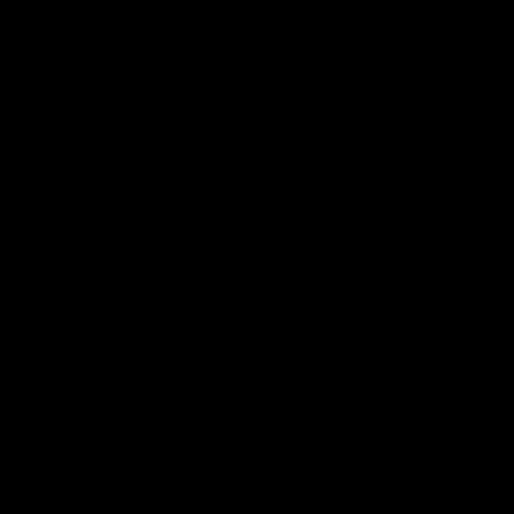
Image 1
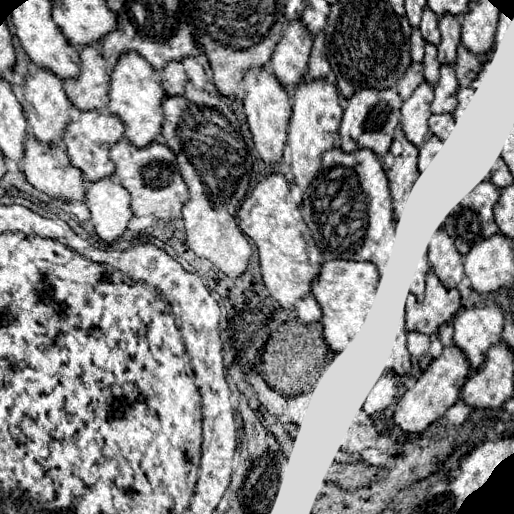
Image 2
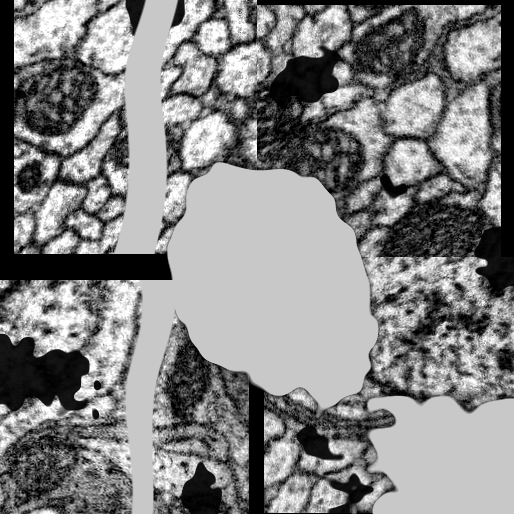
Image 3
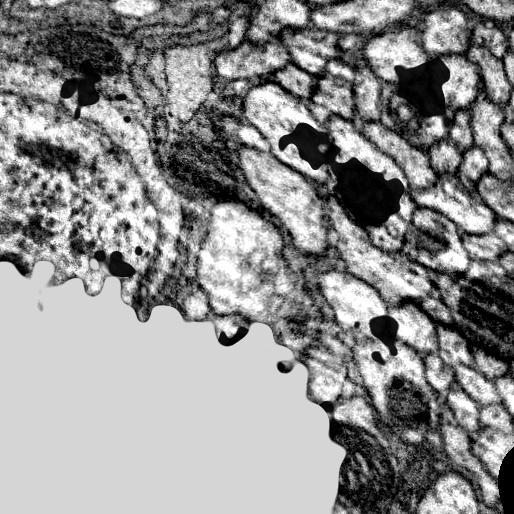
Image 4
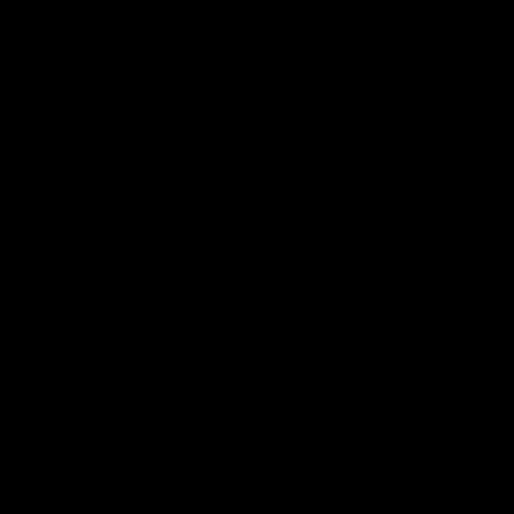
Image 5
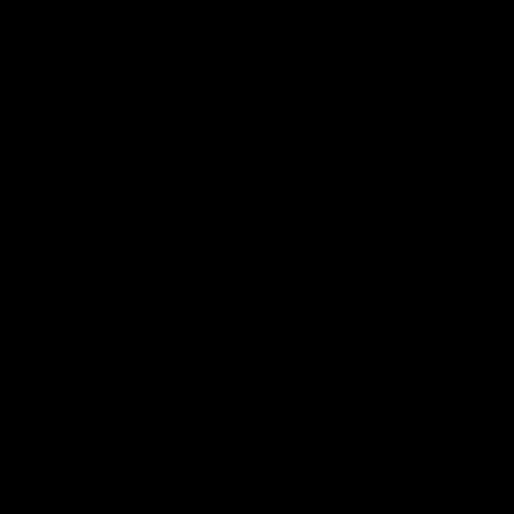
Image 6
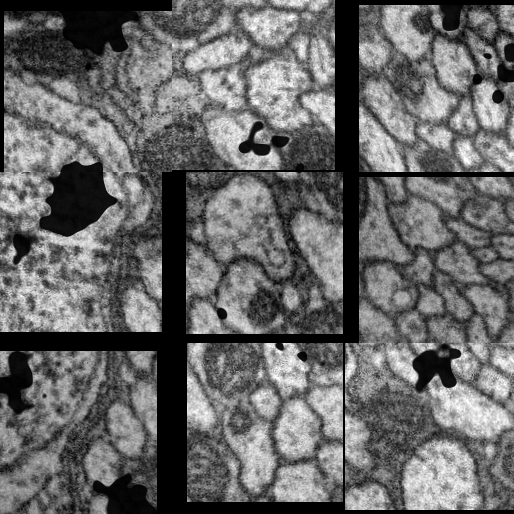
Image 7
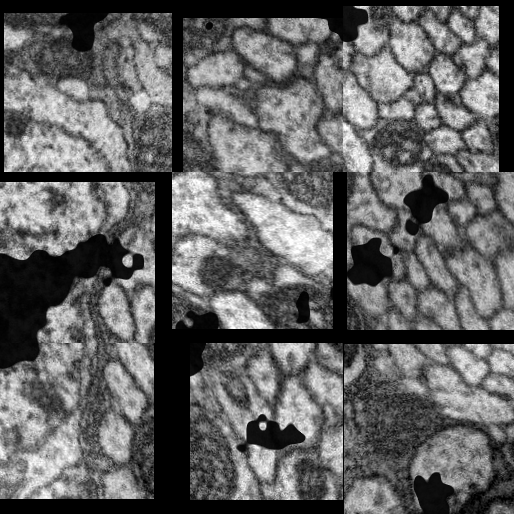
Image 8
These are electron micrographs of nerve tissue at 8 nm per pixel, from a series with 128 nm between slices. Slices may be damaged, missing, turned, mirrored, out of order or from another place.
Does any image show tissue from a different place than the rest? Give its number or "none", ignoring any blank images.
none

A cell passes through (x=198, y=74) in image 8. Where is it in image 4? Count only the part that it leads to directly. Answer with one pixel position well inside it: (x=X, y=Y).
(x=247, y=61)

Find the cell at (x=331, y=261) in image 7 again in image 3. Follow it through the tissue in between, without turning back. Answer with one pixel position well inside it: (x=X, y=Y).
(x=410, y=113)

